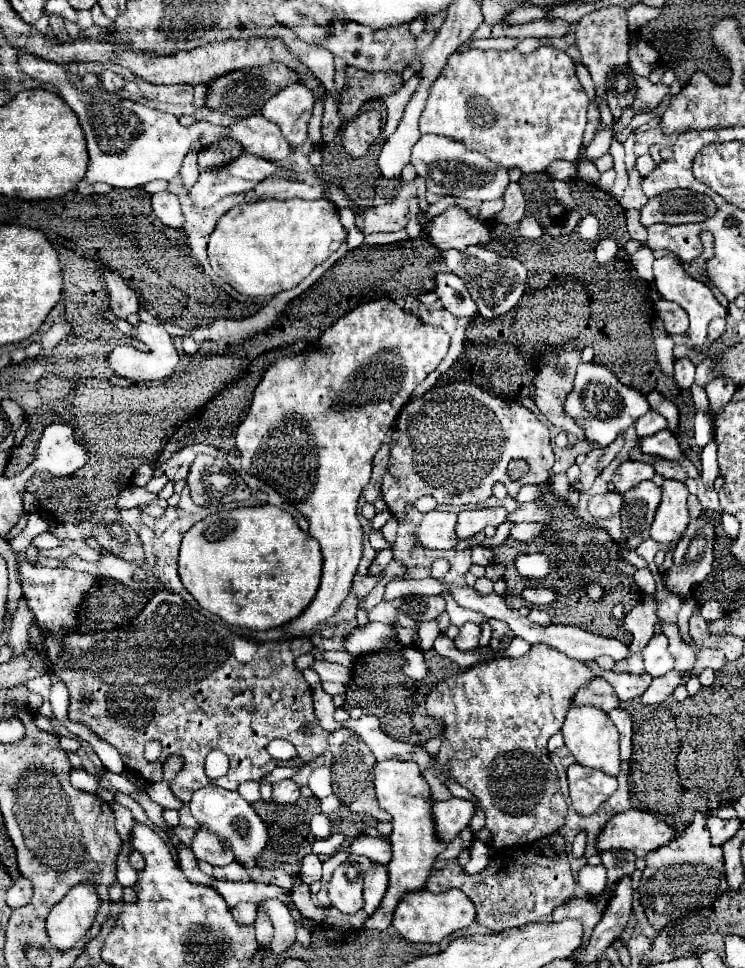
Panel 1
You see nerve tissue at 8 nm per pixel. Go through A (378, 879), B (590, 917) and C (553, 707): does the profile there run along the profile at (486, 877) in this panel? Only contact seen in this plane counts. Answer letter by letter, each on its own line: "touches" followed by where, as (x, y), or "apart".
A: apart
B: touches (559, 906)
C: touches (529, 844)

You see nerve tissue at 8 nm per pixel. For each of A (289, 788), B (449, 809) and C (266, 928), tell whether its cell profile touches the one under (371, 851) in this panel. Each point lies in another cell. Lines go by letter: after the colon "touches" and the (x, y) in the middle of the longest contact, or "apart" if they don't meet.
A: apart
B: apart
C: apart

